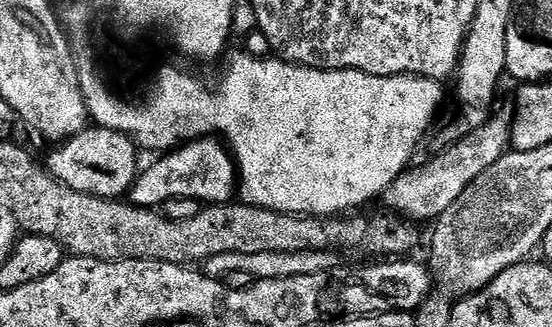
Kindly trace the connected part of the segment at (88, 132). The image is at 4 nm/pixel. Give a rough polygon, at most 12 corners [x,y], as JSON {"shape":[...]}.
{"shape":[[86,127],[46,160],[66,187],[120,199],[138,174],[138,146]]}

